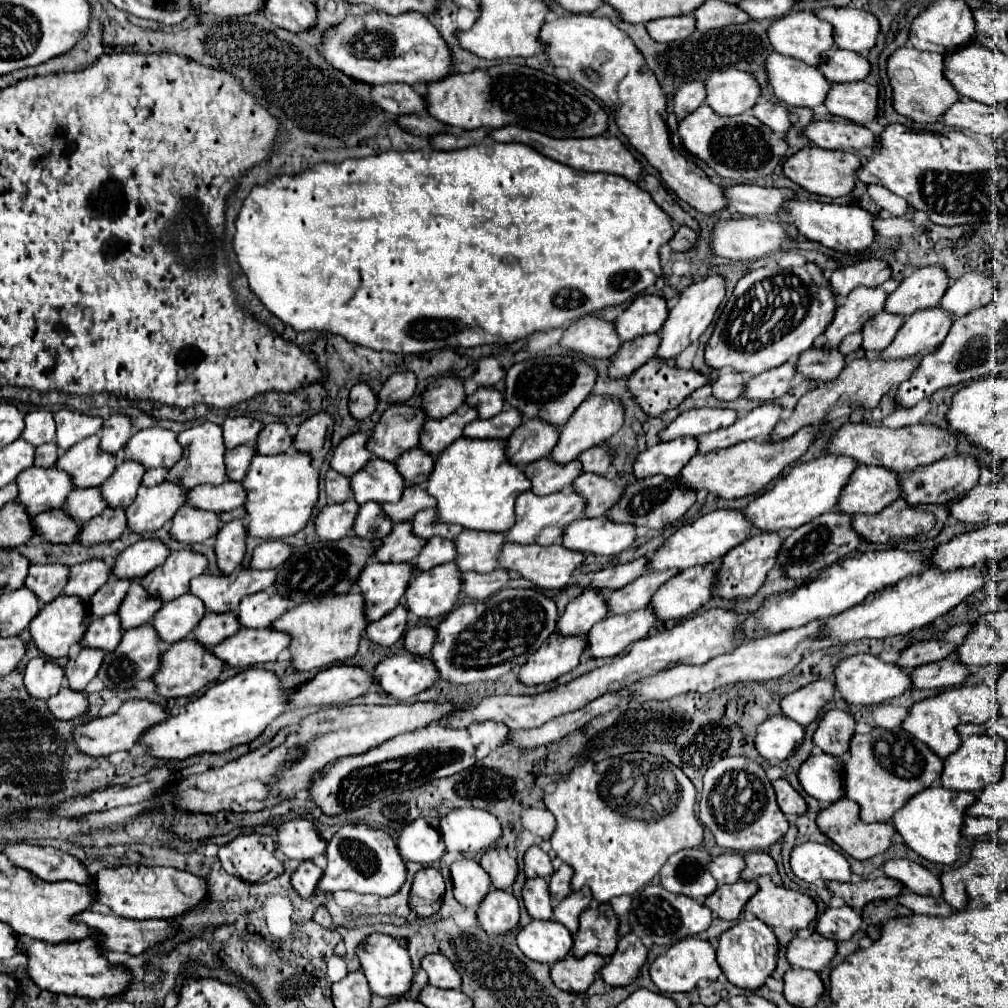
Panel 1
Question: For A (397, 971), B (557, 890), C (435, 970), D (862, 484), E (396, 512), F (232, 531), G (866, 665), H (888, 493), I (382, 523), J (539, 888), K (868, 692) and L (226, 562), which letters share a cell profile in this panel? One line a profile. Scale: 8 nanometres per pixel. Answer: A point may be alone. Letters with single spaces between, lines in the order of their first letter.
A
B
C
D H
E
F L
G K
I
J

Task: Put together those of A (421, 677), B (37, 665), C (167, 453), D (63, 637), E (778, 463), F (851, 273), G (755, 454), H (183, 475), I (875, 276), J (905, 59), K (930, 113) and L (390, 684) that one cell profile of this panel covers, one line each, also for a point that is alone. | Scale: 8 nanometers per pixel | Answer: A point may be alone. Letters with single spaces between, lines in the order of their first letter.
A L
B
C
D
E G
F I
H
J K

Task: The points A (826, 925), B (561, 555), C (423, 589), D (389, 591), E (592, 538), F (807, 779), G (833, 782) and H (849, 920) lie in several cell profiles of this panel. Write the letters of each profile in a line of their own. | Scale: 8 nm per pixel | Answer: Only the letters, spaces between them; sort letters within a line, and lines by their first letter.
A H
B
C
D
E
F G

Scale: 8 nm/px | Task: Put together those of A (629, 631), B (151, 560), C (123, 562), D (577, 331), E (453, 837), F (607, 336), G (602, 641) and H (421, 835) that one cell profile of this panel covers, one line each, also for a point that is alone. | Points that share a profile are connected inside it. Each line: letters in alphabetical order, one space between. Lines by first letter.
A G
B C
D F
E
H

